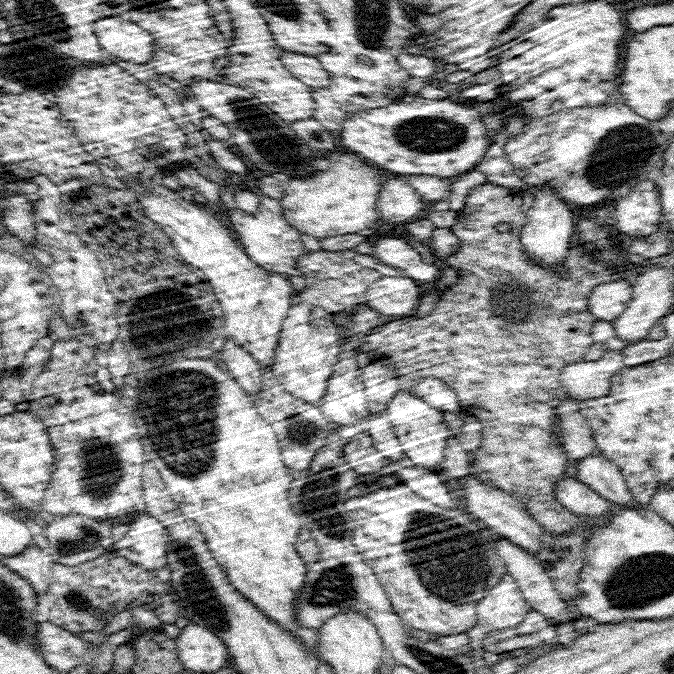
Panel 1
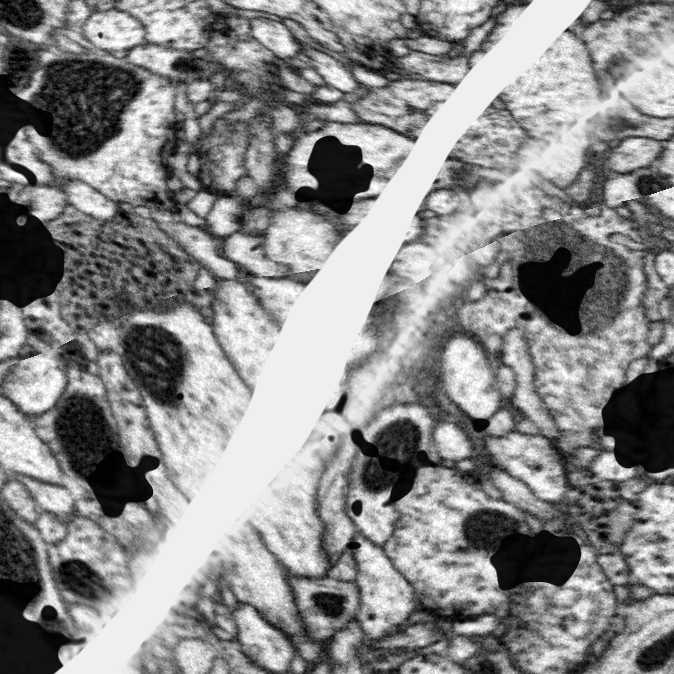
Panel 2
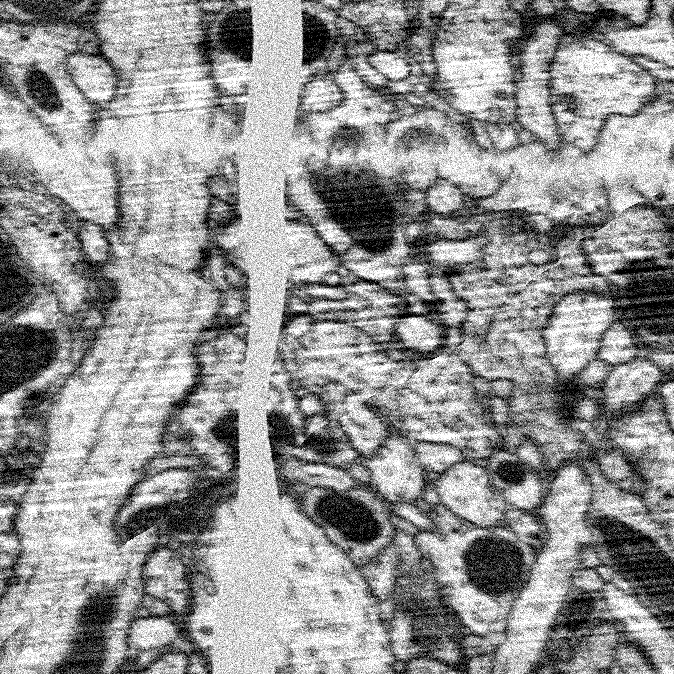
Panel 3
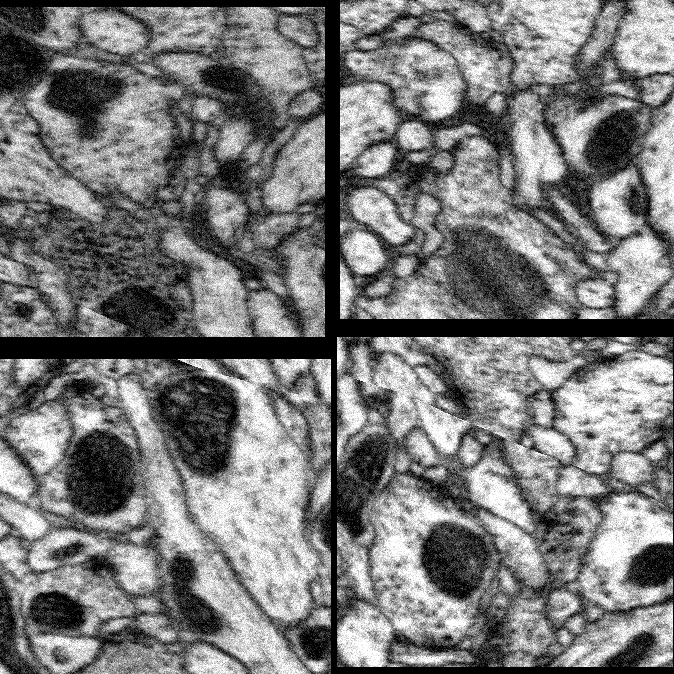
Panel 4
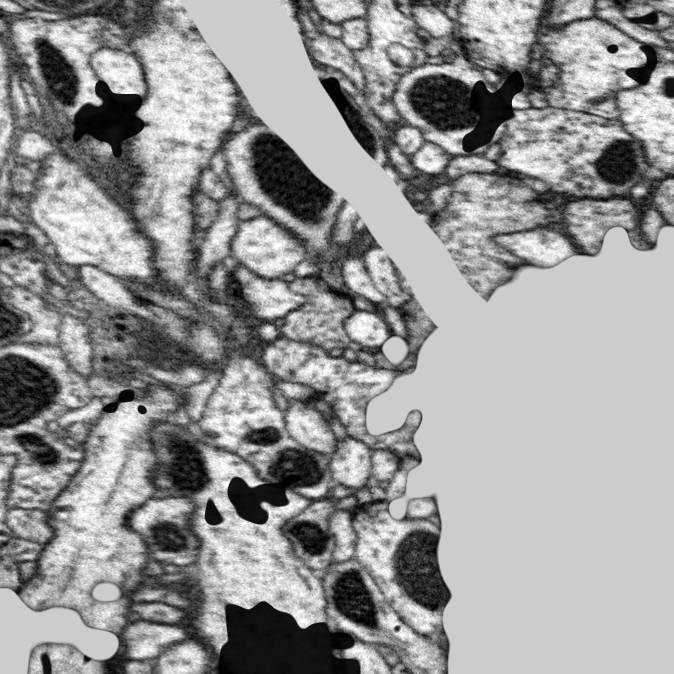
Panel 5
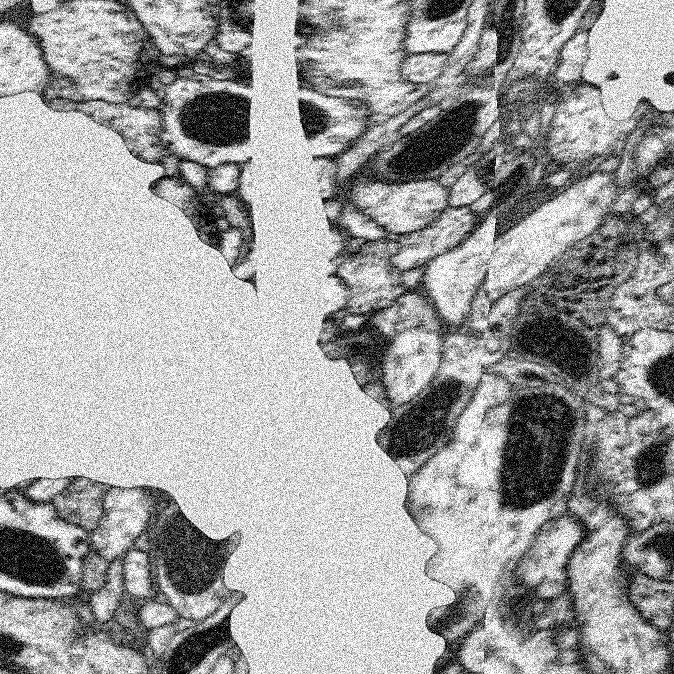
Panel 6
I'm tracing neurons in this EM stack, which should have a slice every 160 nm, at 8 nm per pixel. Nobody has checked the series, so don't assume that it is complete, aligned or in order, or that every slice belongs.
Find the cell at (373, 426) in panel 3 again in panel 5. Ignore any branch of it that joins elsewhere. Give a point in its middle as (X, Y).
(307, 426)

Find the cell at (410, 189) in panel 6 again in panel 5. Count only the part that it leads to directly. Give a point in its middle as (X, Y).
(258, 243)

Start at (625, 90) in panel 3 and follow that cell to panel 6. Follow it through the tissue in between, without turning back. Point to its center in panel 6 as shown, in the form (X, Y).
(91, 45)

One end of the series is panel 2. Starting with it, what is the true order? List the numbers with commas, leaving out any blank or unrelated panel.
2, 4, 1, 6, 5, 3

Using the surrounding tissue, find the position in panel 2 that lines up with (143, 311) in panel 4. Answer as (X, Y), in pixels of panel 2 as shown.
(124, 306)

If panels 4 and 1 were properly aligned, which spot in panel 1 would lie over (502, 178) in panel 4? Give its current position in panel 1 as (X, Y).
(523, 203)

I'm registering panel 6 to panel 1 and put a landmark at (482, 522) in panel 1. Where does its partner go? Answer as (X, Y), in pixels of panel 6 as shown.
(156, 501)

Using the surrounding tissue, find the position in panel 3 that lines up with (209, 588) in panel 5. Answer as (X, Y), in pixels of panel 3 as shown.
(204, 577)

